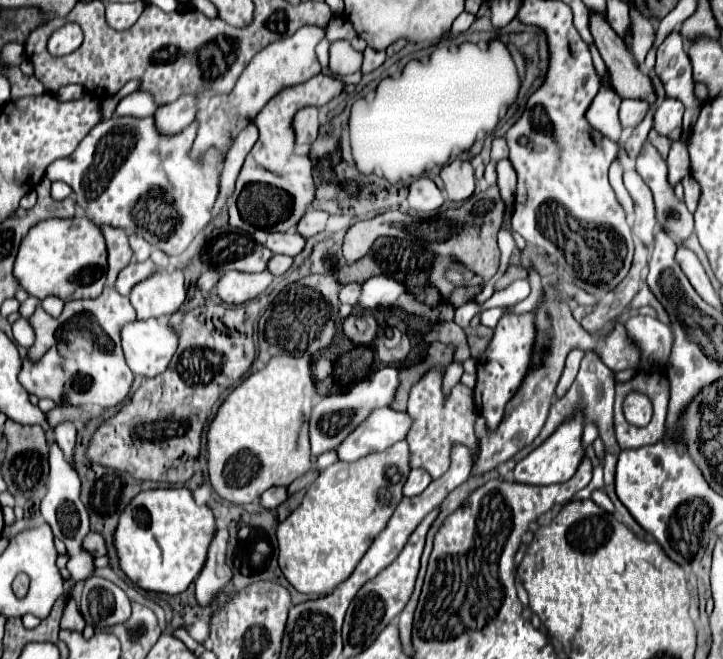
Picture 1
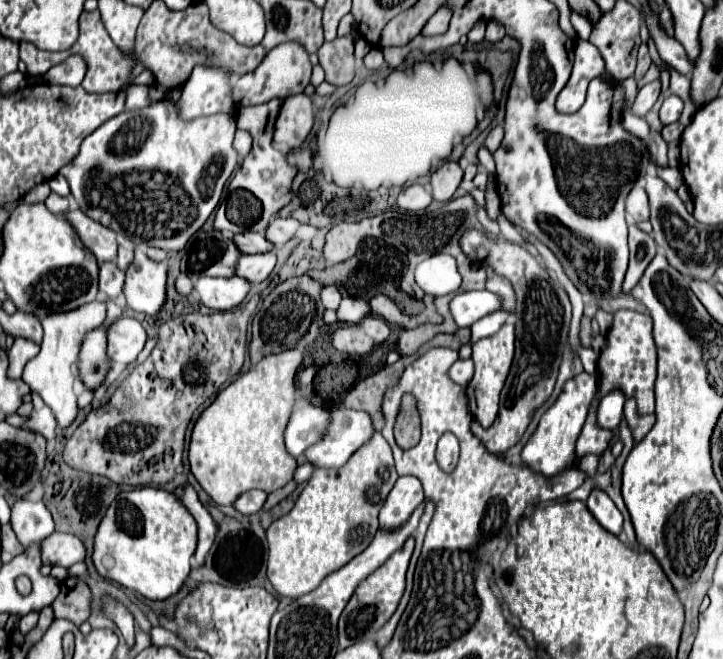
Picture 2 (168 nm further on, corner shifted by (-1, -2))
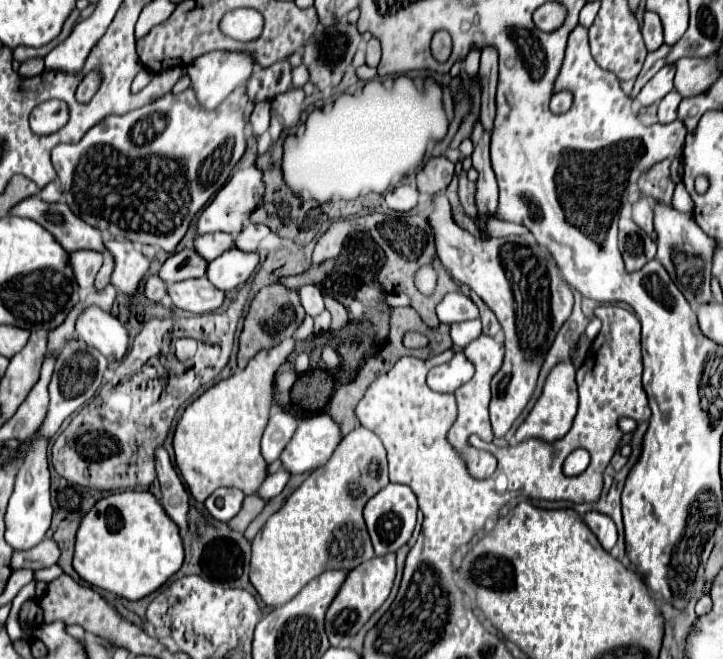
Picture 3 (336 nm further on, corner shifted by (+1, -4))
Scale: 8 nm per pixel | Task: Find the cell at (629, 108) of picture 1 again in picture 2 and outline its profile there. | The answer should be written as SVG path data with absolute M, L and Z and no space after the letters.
M653 81L653 83L647 83L645 87L641 87L637 93L637 99L631 107L631 113L637 117L645 117L645 113L651 111L651 107L657 103L659 93L661 93L661 81Z

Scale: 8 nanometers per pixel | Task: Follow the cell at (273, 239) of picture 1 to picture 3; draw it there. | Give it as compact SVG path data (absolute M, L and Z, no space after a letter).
M209 233L209 235L199 235L195 239L195 249L209 261L213 261L215 257L223 255L233 247L235 247L233 235L229 233Z

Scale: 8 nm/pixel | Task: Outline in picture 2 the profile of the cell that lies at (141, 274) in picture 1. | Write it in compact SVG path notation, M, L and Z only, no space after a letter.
M99 263L99 291L109 299L121 295L125 273L115 267L115 263Z

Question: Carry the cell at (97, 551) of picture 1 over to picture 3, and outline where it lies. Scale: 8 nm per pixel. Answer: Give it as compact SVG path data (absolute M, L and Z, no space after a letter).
M43 539L37 547L33 549L27 549L27 551L13 551L13 557L11 557L11 567L13 569L45 569L45 567L51 567L59 561L61 557L61 549L57 545L57 541L53 539Z

